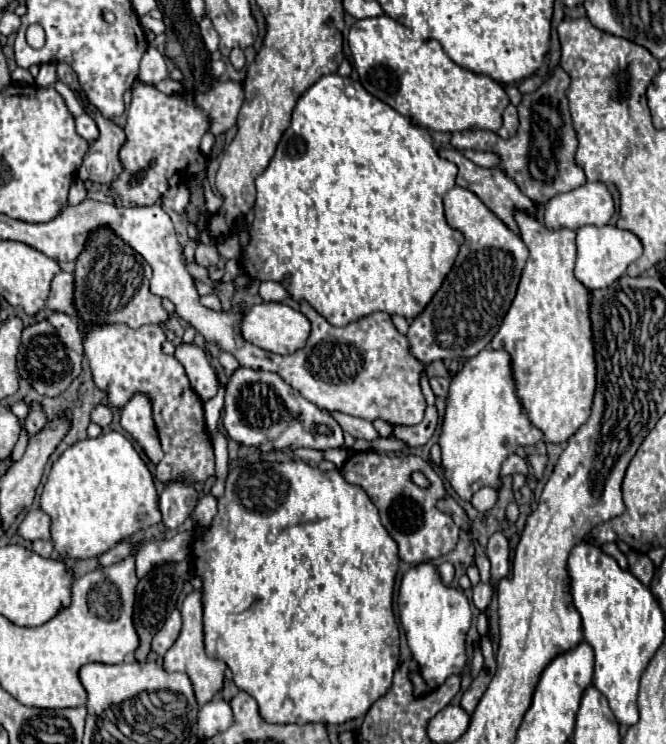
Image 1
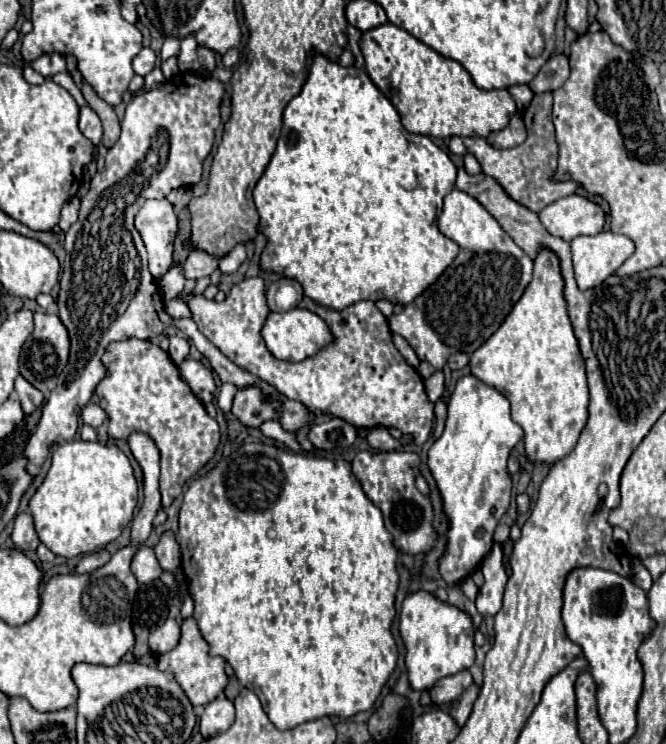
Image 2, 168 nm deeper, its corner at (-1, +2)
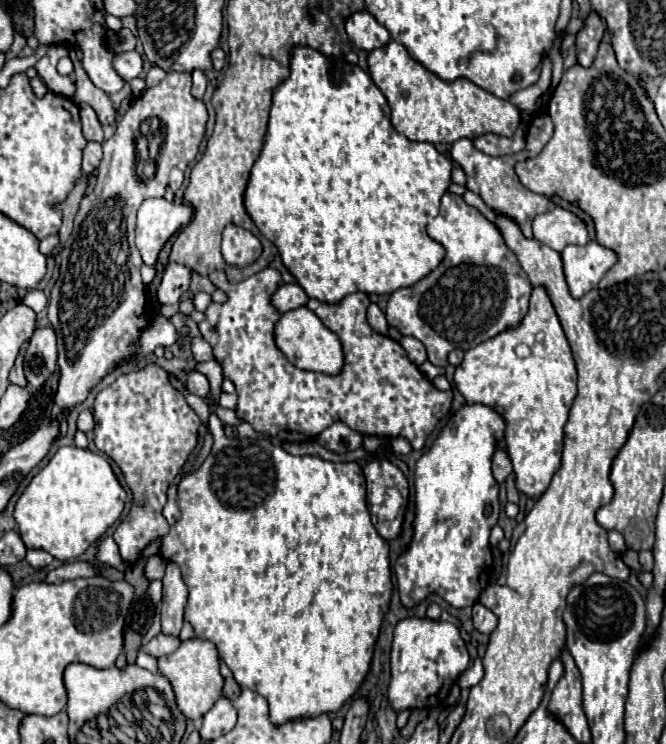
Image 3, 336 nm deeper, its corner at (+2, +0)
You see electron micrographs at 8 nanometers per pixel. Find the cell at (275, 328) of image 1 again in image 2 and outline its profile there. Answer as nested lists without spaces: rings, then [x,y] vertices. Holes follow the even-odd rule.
[[[293,308],[289,312],[271,312],[267,316],[267,322],[263,326],[263,340],[271,354],[279,360],[287,362],[301,362],[305,358],[315,356],[323,348],[327,348],[333,342],[333,334],[325,320],[321,320],[317,314],[305,310],[305,308]]]

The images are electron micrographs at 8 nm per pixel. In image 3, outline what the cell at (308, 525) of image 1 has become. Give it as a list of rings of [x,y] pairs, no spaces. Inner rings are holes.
[[[210,412],[210,418],[208,418],[208,426],[212,430],[212,438],[214,438],[214,444],[212,444],[212,452],[208,454],[208,458],[202,462],[202,466],[192,472],[190,476],[182,478],[182,482],[178,484],[178,504],[180,504],[180,518],[176,520],[176,524],[170,528],[170,532],[164,536],[164,538],[154,538],[142,552],[142,556],[162,556],[164,560],[174,560],[180,570],[182,570],[182,578],[188,586],[188,606],[186,606],[186,612],[184,612],[184,620],[192,624],[194,628],[194,634],[198,638],[204,638],[204,640],[210,640],[216,644],[218,648],[218,654],[220,658],[224,660],[224,664],[232,670],[234,674],[234,680],[242,686],[242,688],[250,688],[250,690],[256,690],[258,694],[262,694],[266,700],[268,700],[268,706],[270,706],[270,720],[272,724],[280,726],[280,724],[286,724],[286,722],[292,722],[292,720],[306,720],[306,718],[316,718],[320,714],[328,714],[328,712],[338,712],[344,702],[348,702],[362,686],[364,678],[370,674],[370,664],[372,664],[372,656],[374,656],[374,648],[376,648],[376,642],[378,642],[378,636],[380,636],[380,626],[382,626],[382,620],[384,620],[384,614],[390,610],[390,598],[392,598],[392,580],[390,580],[390,548],[388,548],[388,542],[376,532],[372,520],[370,520],[370,512],[368,512],[368,506],[366,506],[366,482],[364,482],[364,474],[362,474],[362,468],[356,464],[356,462],[328,462],[328,460],[322,460],[318,456],[292,456],[288,454],[286,450],[282,450],[280,446],[272,446],[268,440],[260,440],[260,438],[226,438],[224,436],[224,430],[222,430],[222,422],[218,420],[216,414]]]

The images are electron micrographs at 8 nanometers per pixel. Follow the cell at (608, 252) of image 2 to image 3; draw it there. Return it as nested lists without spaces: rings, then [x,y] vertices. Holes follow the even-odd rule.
[[[596,240],[584,246],[566,246],[562,250],[564,274],[574,298],[598,288],[602,276],[616,264],[616,252],[600,246]]]

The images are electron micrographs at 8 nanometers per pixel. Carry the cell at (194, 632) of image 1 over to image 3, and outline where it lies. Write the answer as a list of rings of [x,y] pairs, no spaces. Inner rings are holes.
[[[202,638],[184,640],[176,652],[158,660],[158,670],[170,680],[176,694],[178,708],[188,720],[200,720],[222,696],[224,678],[220,674],[220,656],[216,646],[208,640]]]

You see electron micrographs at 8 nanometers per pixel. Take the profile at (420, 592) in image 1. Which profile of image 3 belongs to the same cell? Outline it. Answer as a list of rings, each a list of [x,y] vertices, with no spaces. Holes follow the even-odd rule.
[[[410,616],[398,622],[392,644],[392,680],[388,698],[394,710],[440,706],[460,672],[468,668],[470,656],[460,630],[452,622]]]

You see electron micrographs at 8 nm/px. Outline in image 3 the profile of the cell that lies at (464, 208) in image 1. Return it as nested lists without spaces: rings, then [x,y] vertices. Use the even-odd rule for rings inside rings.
[[[446,192],[442,196],[440,212],[428,224],[428,236],[446,248],[446,258],[430,276],[426,276],[424,280],[420,280],[410,288],[400,288],[390,296],[386,308],[386,320],[388,326],[394,326],[402,336],[412,336],[420,340],[426,346],[428,360],[434,366],[446,366],[448,352],[456,348],[466,352],[478,346],[480,342],[500,334],[508,326],[518,324],[528,310],[532,284],[528,282],[528,276],[520,268],[516,254],[506,246],[498,228],[482,212],[468,206],[464,198],[458,194]]]

